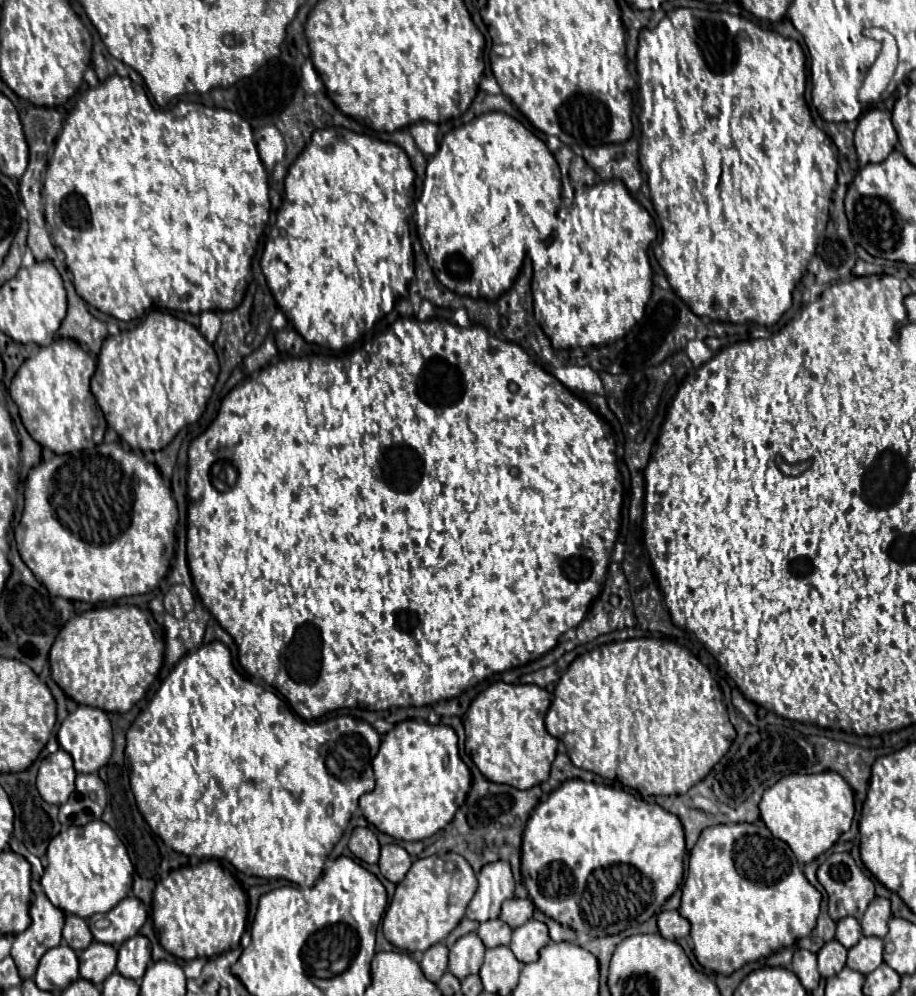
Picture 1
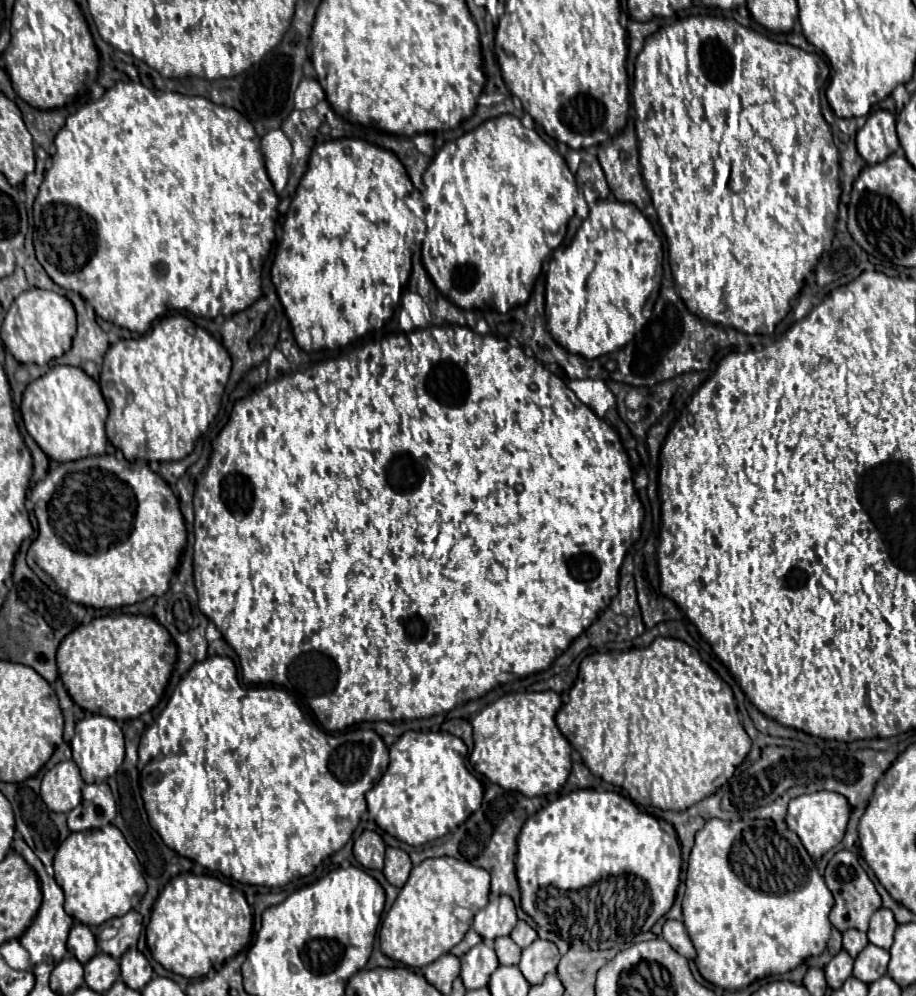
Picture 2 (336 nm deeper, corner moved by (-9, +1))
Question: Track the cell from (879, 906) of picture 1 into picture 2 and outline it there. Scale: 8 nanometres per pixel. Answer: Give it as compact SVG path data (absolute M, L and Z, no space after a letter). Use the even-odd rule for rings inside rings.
M880 907L870 919L870 929L868 929L870 943L878 945L882 949L890 949L892 935L894 935L896 927L898 927L898 923L894 919L894 913L886 907Z

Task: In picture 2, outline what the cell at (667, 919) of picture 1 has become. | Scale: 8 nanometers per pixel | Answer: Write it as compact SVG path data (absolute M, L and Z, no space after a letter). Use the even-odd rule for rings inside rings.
M668 919L668 921L664 923L662 937L670 943L670 947L674 947L674 951L678 951L680 955L684 955L686 959L694 959L694 957L696 957L694 945L692 945L692 941L690 941L690 937L688 937L682 921L672 921L672 919Z

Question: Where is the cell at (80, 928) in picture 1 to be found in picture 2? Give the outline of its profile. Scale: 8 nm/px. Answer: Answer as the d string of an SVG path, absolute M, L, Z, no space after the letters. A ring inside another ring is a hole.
M76 923L70 929L68 935L68 951L80 961L80 963L88 963L96 953L98 953L98 945L96 945L96 937L90 931L90 927Z

